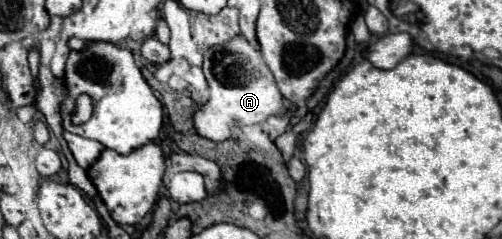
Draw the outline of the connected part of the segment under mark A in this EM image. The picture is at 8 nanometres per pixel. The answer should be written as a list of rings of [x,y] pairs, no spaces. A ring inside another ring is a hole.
[[[242,35],[204,51],[202,71],[210,87],[210,99],[194,113],[194,125],[198,133],[210,141],[226,141],[232,135],[234,125],[262,123],[268,117],[278,115],[284,105],[282,93],[278,91],[268,65]]]

